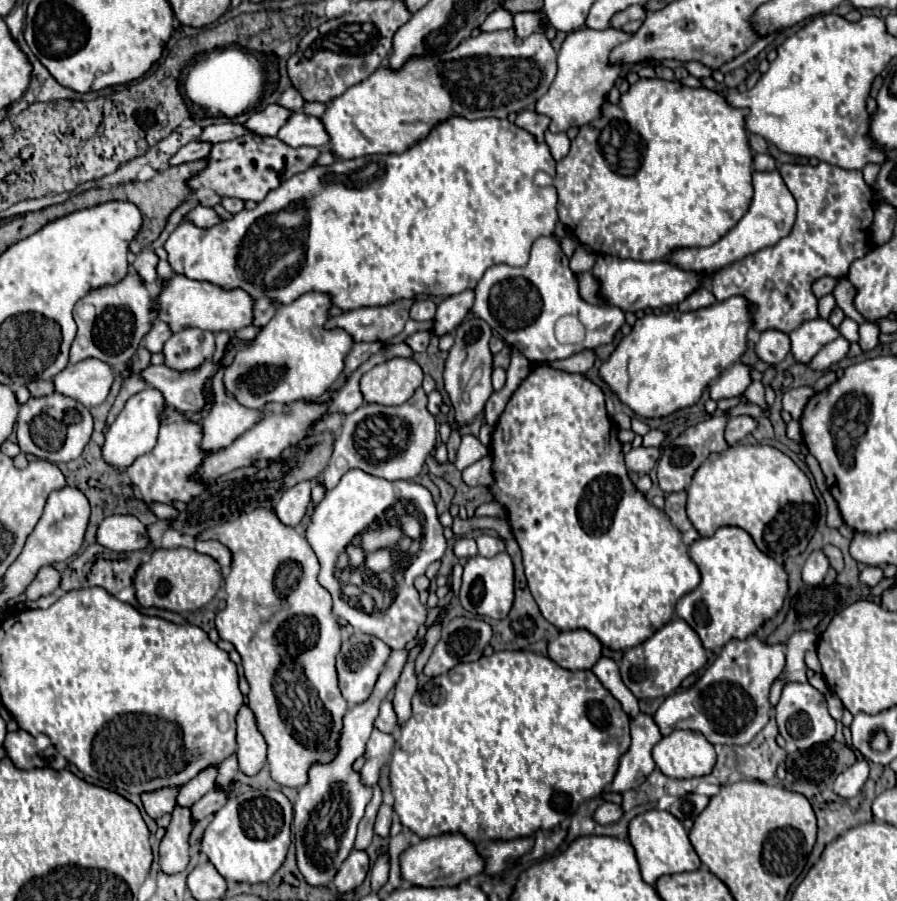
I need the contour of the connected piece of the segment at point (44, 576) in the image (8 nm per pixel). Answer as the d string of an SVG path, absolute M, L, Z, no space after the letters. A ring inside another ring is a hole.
M44 566L28 586L28 600L38 600L40 596L54 594L60 588L60 582L62 582L60 572L54 566Z

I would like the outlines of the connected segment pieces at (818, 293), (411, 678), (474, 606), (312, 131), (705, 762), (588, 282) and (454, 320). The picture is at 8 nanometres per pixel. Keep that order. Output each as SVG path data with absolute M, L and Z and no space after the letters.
M826 276L826 278L820 278L820 280L816 280L816 282L812 284L812 292L814 292L816 298L822 298L822 296L826 296L826 294L832 294L834 288L836 288L836 284L838 284L838 278Z
M424 638L418 640L418 644L414 648L410 648L410 656L406 660L406 668L402 670L402 676L396 684L396 694L394 694L394 710L398 714L398 722L406 722L410 718L410 700L418 688L418 676L414 672L414 662L422 650L422 644L424 644Z
M506 552L494 556L494 558L484 558L484 556L472 556L462 574L462 586L458 592L460 606L474 614L474 616L488 616L494 620L504 620L512 608L515 590L514 568L512 560Z
M294 112L290 120L280 128L276 138L292 148L300 148L300 146L322 148L330 144L330 136L326 136L326 128L322 128L322 120L316 116L308 116L304 112Z
M674 730L664 736L652 750L656 766L670 778L706 776L716 764L714 746L690 730Z
M590 272L580 274L578 276L578 284L580 284L580 296L590 302L590 304L602 304L602 300L596 296L598 294L598 282L594 280L594 276Z
M464 290L456 296L444 298L436 310L436 316L434 316L436 324L432 328L432 334L444 336L452 332L468 316L472 304L474 304L474 290Z

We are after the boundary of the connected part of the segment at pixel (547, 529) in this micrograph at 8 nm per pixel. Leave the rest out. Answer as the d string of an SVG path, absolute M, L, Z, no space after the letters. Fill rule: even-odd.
M534 366L532 372L526 376L526 380L516 388L512 398L508 400L500 420L494 426L488 448L492 454L492 476L494 476L494 482L488 486L488 490L490 490L492 498L506 508L512 534L522 550L522 562L524 562L528 588L530 588L542 616L546 616L546 620L550 620L550 624L554 624L558 630L584 628L584 630L592 632L606 648L626 650L626 648L642 644L660 626L664 626L666 622L670 622L674 618L676 602L700 584L700 572L698 572L696 564L690 560L688 548L680 540L680 532L674 528L670 518L662 510L652 506L630 480L626 464L624 464L622 442L618 440L618 426L606 414L604 392L598 384L588 380L584 374L570 374L564 370L550 368L550 366Z

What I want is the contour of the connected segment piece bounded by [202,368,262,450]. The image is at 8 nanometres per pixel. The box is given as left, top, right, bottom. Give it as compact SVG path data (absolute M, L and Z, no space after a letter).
M220 368L214 376L212 386L216 392L210 414L202 422L202 448L204 450L220 450L230 446L238 436L250 430L258 420L262 420L260 410L250 410L238 404L232 396L226 396L223 385L224 368Z

